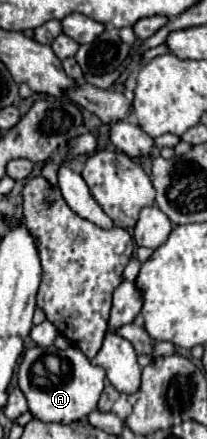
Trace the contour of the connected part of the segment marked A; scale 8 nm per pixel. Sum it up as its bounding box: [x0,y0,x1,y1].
[18,347,106,423]

